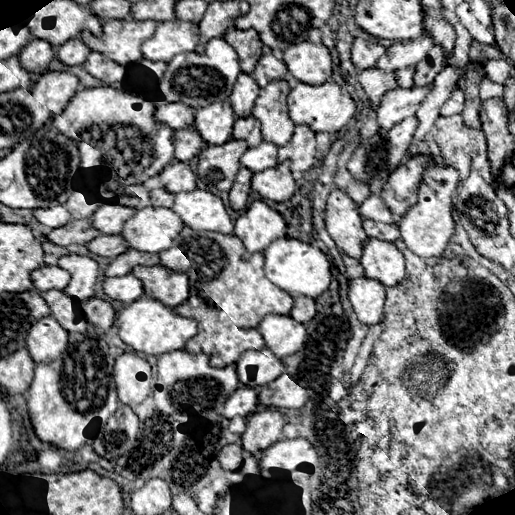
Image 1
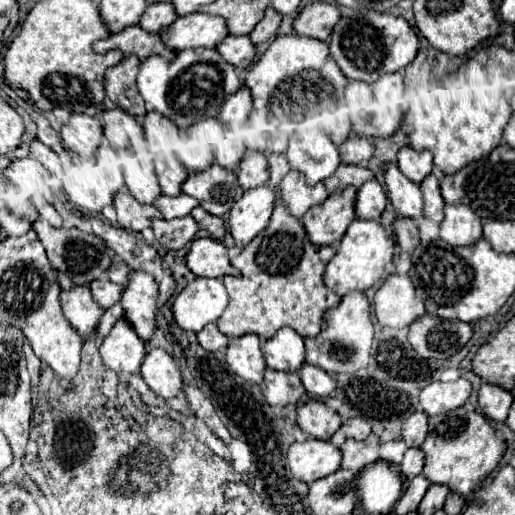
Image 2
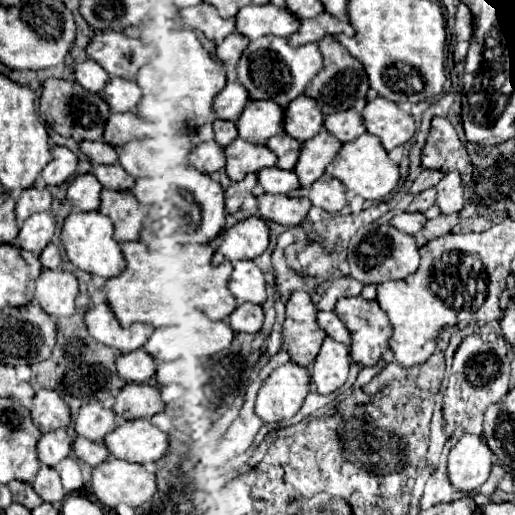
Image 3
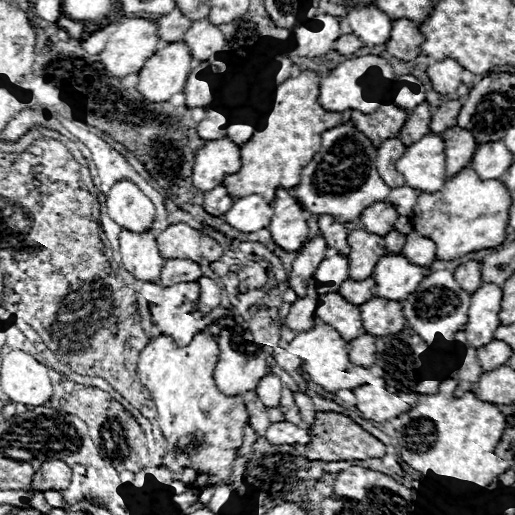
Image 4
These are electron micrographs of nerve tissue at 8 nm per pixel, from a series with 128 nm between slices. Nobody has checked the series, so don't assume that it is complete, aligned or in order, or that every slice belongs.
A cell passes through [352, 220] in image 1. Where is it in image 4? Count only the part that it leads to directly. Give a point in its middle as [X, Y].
[179, 241]

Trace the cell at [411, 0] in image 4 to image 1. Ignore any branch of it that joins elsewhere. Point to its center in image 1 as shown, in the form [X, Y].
[48, 339]

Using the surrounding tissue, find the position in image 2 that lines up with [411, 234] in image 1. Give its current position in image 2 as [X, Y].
[73, 337]

